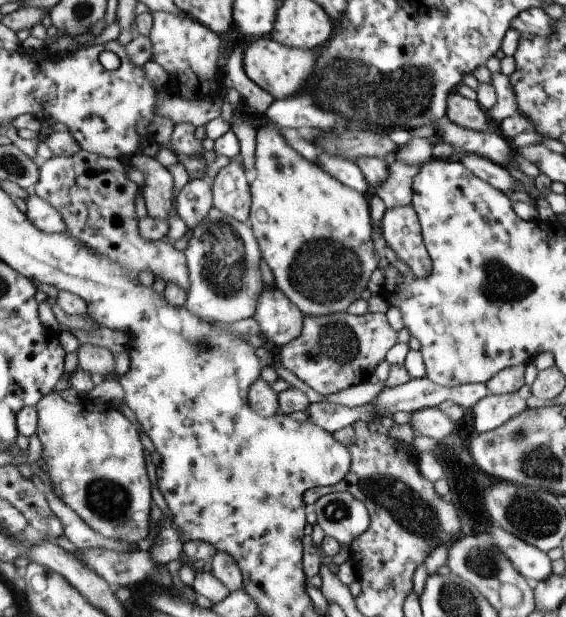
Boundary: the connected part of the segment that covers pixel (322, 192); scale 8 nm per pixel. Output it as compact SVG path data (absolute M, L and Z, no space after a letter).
M265 121L257 133L257 176L251 184L253 206L249 224L259 241L263 260L272 268L277 288L308 317L347 313L350 304L362 299L370 278L379 268L369 196L340 183L325 172L318 162L306 159L283 136L280 126Z

